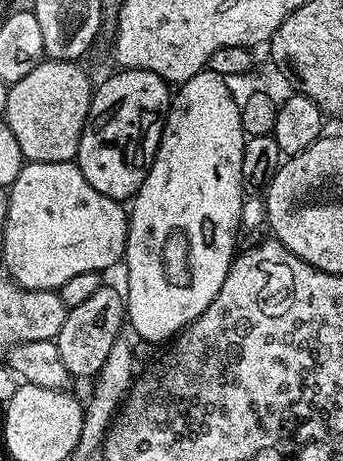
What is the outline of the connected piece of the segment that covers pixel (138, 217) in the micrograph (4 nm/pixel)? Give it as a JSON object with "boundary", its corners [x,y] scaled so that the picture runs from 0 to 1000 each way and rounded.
{"boundary":[[[592,152],[516,184],[431,386],[420,386],[373,451],[362,557],[367,681],[394,731],[414,735],[417,729],[449,746],[516,729],[606,672],[618,646],[630,646],[641,620],[653,620],[653,603],[697,536],[694,492],[706,486],[711,427],[706,354],[723,293],[706,278],[697,219],[682,219],[659,182],[668,182],[662,167]]]}

